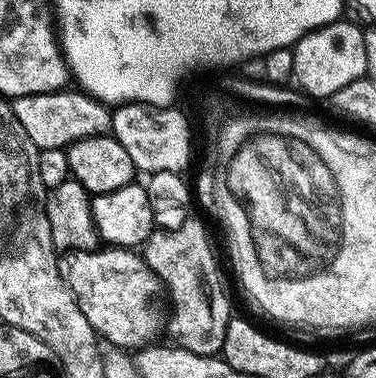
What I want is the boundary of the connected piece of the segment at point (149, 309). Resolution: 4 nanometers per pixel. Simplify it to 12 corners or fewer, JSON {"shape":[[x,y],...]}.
{"shape":[[135,249],[59,264],[90,328],[132,352],[166,326],[162,283]]}

